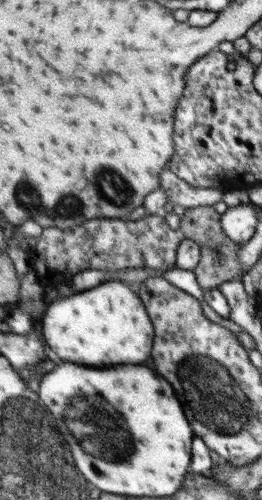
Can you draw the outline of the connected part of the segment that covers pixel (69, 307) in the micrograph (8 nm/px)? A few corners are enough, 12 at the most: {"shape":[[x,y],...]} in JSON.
{"shape":[[123,281],[48,298],[47,346],[79,366],[141,364],[153,326]]}

